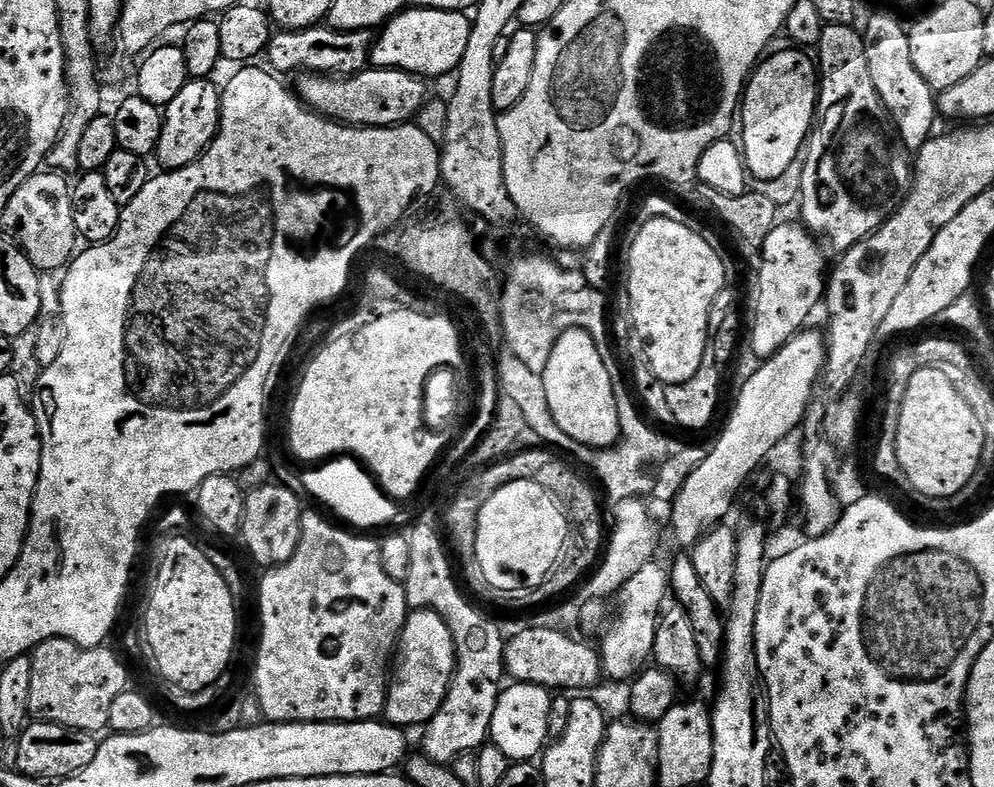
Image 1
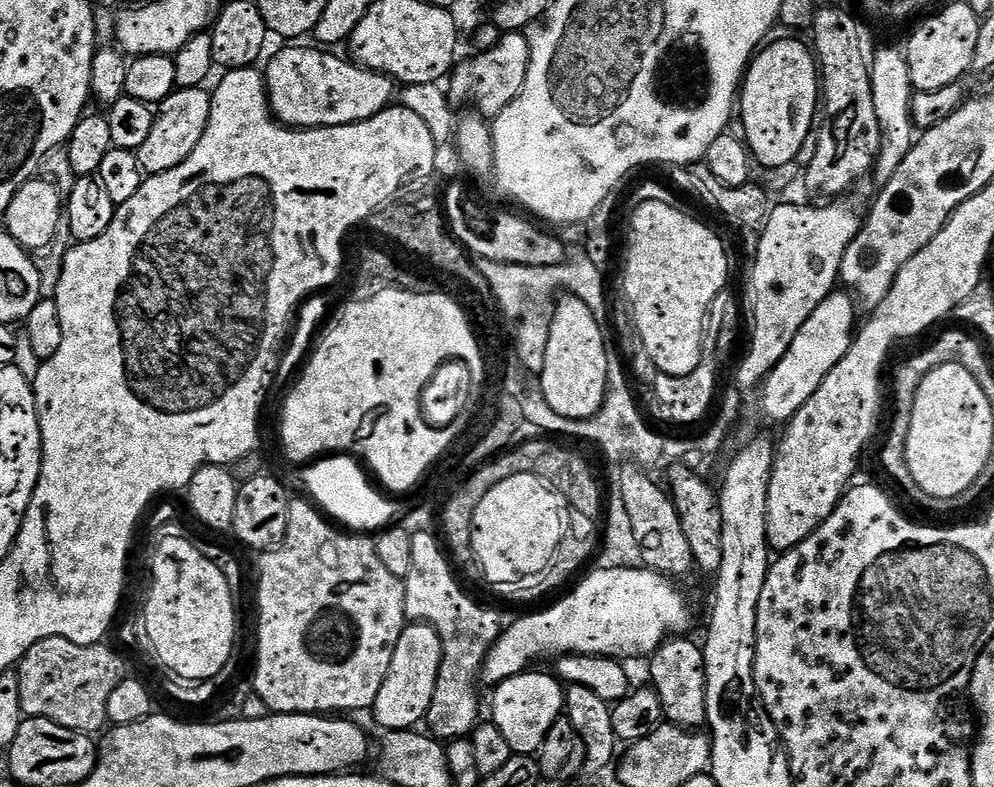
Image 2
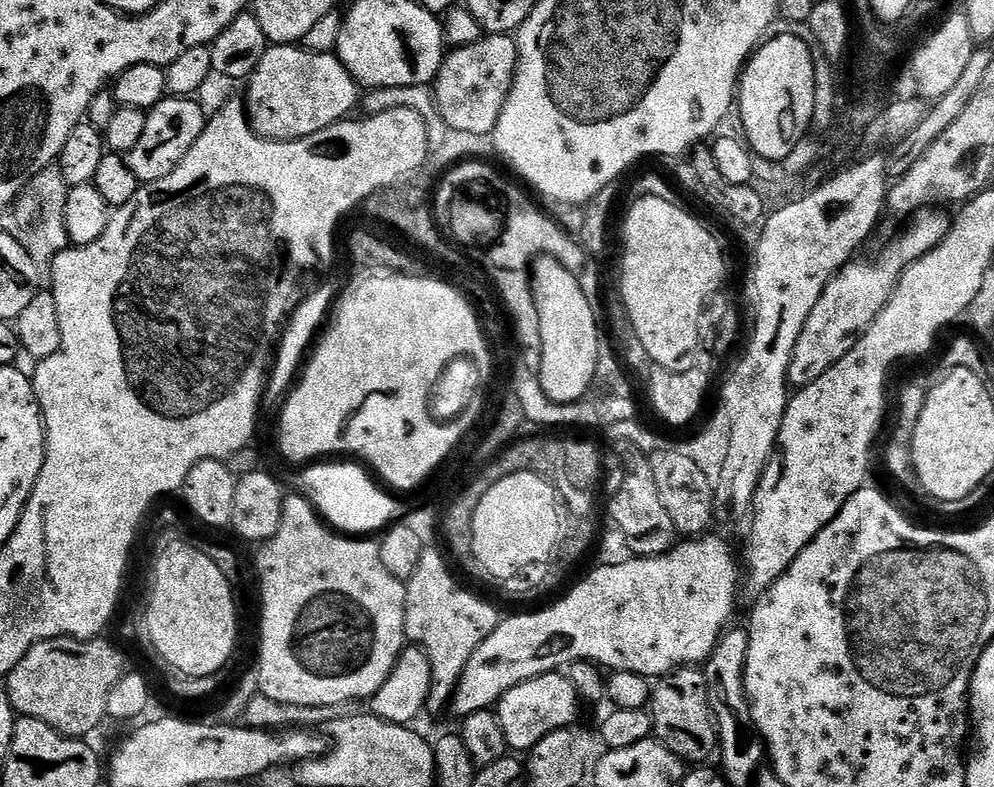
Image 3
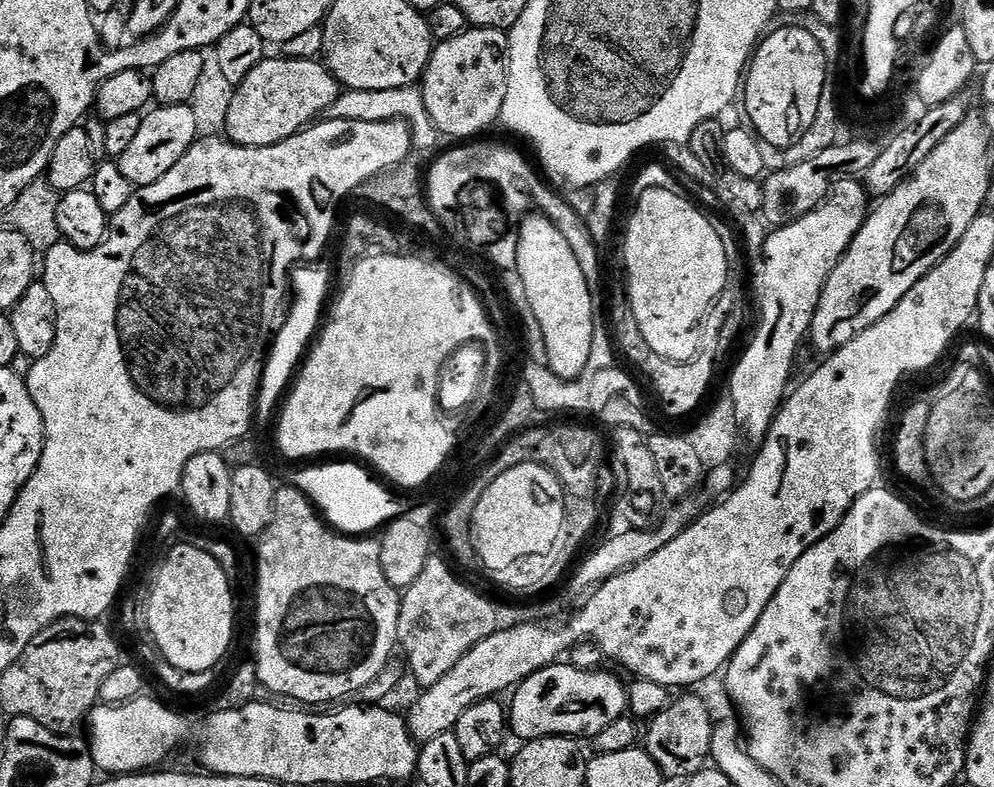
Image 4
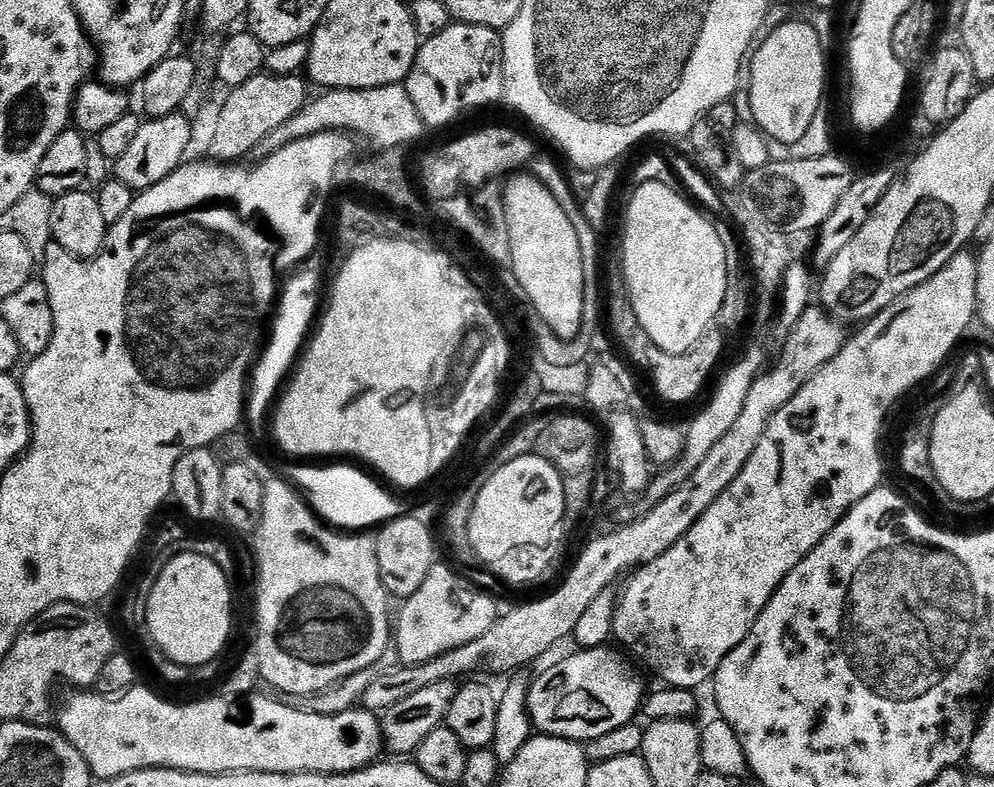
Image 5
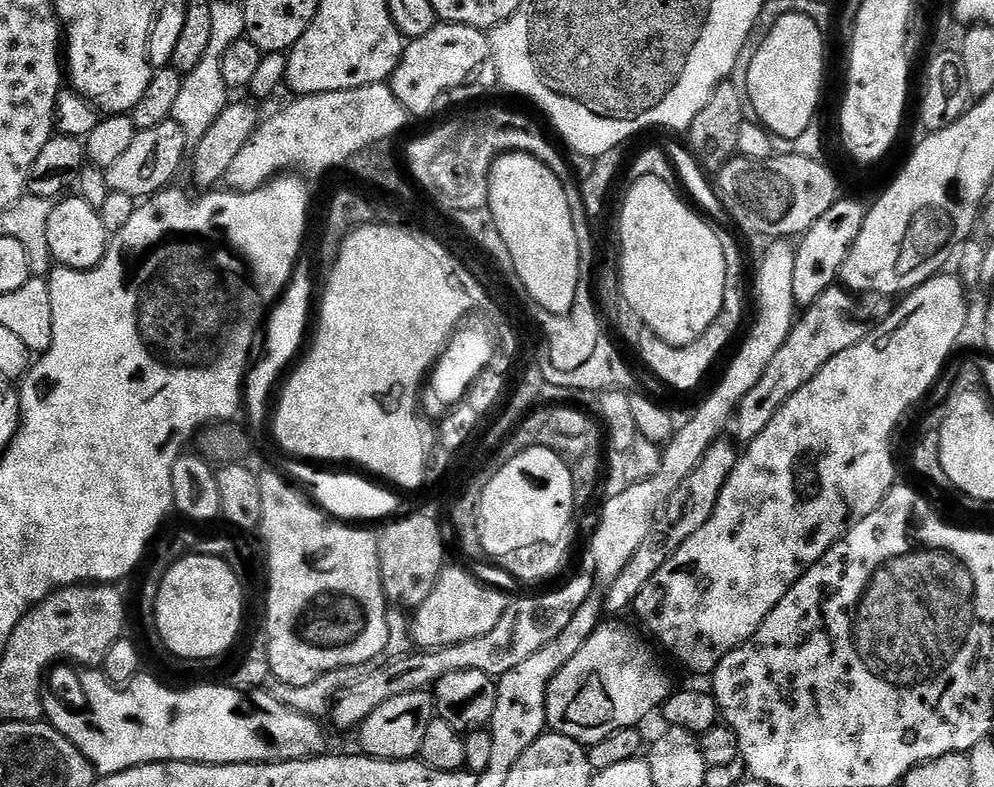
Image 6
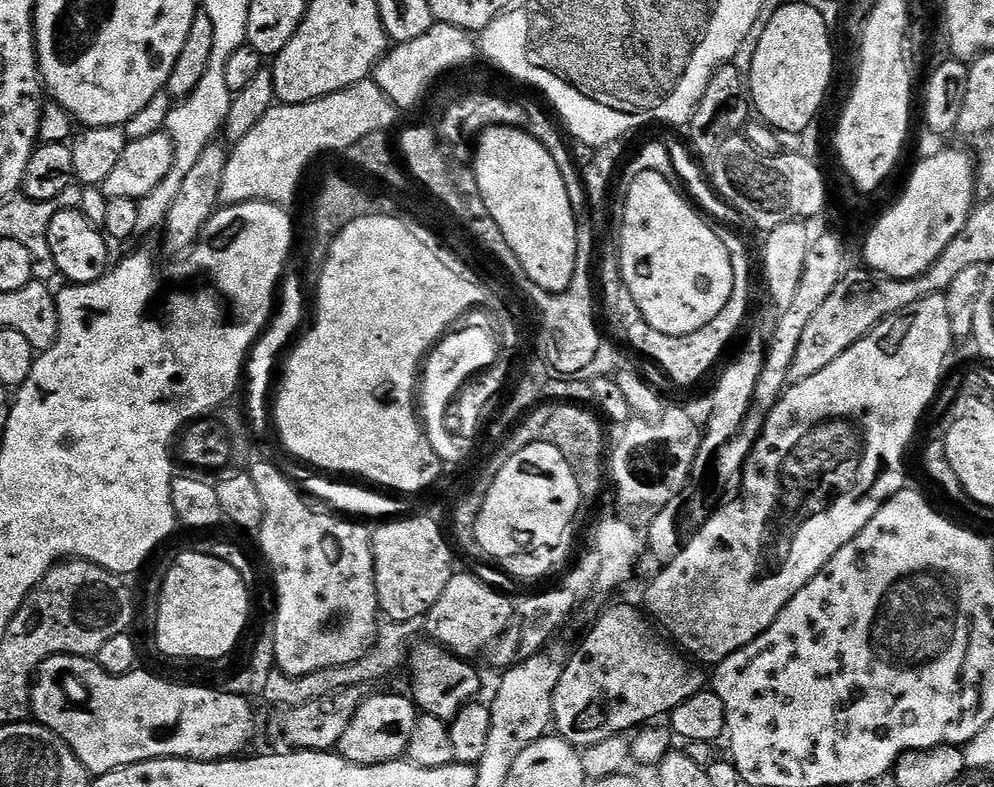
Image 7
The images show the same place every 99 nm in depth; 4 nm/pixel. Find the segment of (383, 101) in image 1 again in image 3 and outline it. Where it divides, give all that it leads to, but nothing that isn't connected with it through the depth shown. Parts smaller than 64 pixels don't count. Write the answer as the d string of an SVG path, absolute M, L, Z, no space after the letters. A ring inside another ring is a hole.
M274 44L262 54L262 62L246 81L246 111L253 130L264 140L301 140L318 134L332 124L351 117L362 100L362 89L348 73L346 66L330 52L309 52L295 44Z

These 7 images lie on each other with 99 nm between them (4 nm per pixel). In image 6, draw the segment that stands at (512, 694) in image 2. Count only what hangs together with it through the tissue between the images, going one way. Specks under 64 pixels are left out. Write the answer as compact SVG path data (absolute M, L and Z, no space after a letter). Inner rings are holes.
M620 622L601 623L594 634L586 638L586 646L582 646L582 650L578 650L578 654L574 654L574 658L570 658L570 662L566 662L558 674L554 674L546 694L548 728L585 746L602 742L602 738L606 738L606 734L614 734L614 730L643 725L643 720L655 708L657 711L670 695L668 676L656 661L655 654L648 649L649 641L640 640L638 633L631 632L624 624L616 623Z

